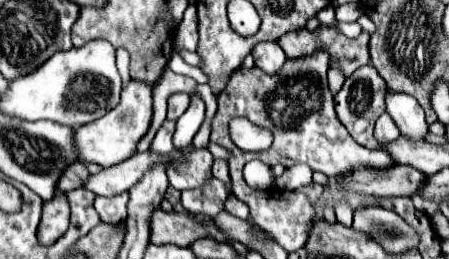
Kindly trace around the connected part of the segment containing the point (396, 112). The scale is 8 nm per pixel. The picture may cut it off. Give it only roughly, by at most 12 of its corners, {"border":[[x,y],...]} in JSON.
{"border":[[386,92],[386,112],[400,132],[422,140],[424,110],[410,94]]}

